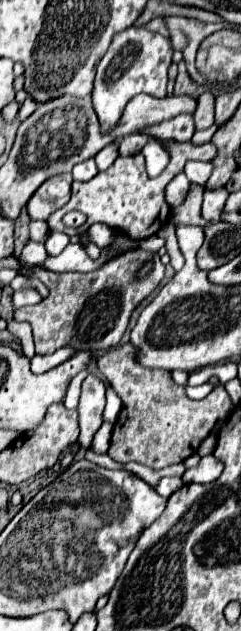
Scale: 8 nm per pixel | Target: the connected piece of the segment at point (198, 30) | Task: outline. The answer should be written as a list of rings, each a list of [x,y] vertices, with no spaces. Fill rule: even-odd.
[[[165,16],[163,20],[169,30],[173,48],[183,52],[183,60],[187,64],[189,76],[197,84],[205,84],[205,80],[201,78],[201,74],[195,68],[195,52],[197,52],[199,44],[203,42],[203,38],[207,38],[209,34],[219,30],[221,24],[205,24],[195,18],[183,18],[183,16]]]

